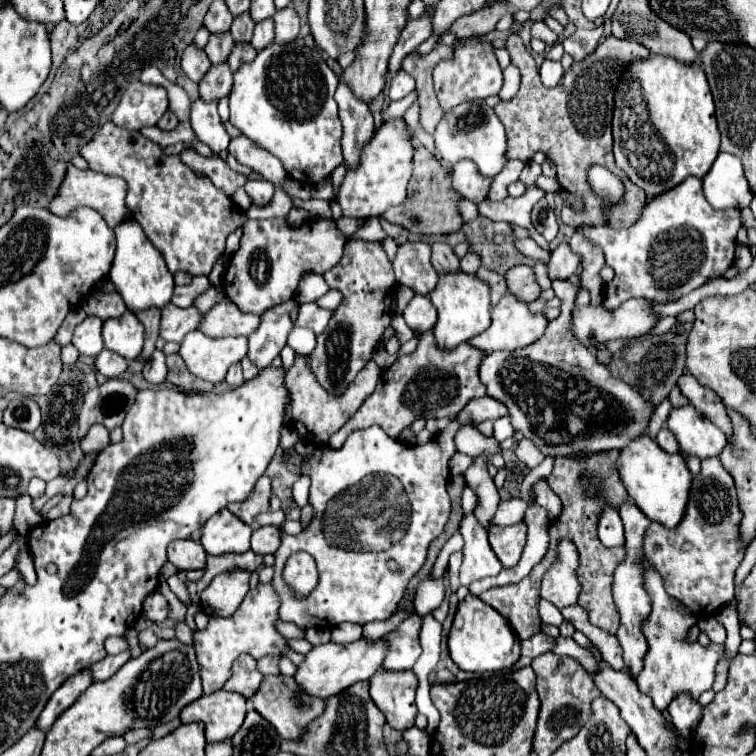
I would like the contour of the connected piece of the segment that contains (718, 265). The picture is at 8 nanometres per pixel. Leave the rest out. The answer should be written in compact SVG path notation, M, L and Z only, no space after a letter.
M599 164L587 170L587 182L603 204L605 222L601 226L577 226L577 234L601 246L607 266L615 270L615 278L605 290L603 306L607 310L615 310L629 298L679 300L707 280L721 278L733 264L735 236L741 226L739 210L715 212L703 196L699 178L687 178L683 184L649 198L641 218L627 230L611 230L607 224L613 208L623 204L623 182Z

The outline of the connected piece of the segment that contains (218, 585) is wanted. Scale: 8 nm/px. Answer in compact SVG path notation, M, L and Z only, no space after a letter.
M233 568L231 572L215 576L213 582L201 594L201 608L209 616L231 616L249 592L249 578L251 572L241 568Z

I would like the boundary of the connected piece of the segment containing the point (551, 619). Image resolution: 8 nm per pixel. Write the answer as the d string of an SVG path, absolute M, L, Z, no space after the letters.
M543 598L539 602L539 616L541 616L543 624L551 624L551 626L561 626L563 624L561 612L555 606L551 606L547 600L543 600Z

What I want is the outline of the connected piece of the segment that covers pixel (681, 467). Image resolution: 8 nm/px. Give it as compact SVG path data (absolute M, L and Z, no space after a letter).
M643 436L643 440L635 440L631 448L621 450L619 474L631 500L649 520L659 522L669 530L679 526L687 510L687 500L693 480L685 460L679 454L667 454L649 436Z

